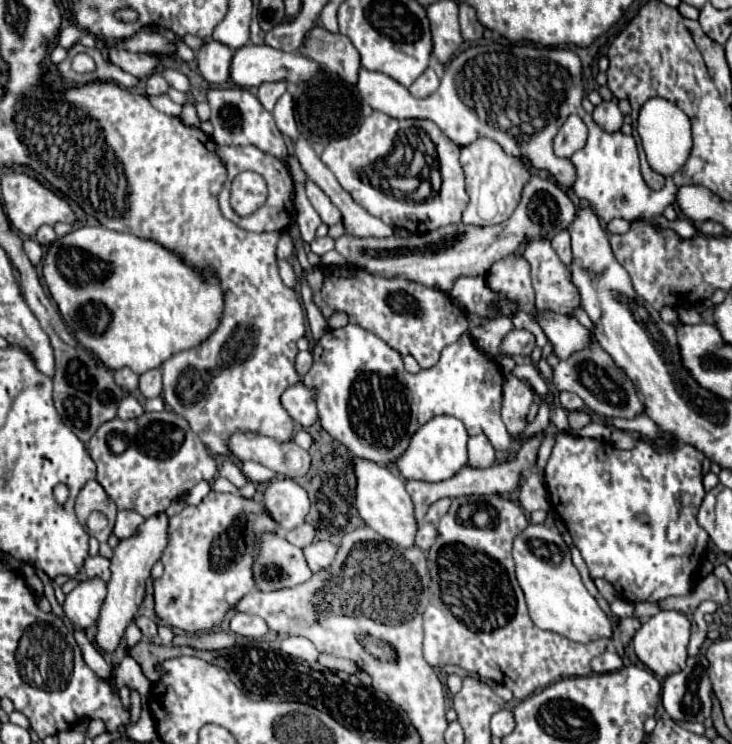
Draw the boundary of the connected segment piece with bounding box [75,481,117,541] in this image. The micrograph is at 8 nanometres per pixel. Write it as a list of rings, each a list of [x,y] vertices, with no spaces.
[[[89,481],[89,483],[79,491],[77,501],[75,501],[75,511],[77,511],[77,519],[79,519],[81,525],[87,523],[87,517],[89,517],[93,511],[99,511],[101,515],[105,515],[107,525],[105,525],[101,531],[97,531],[97,533],[91,531],[91,535],[97,537],[99,541],[107,541],[107,537],[109,537],[111,531],[113,531],[113,519],[115,519],[115,515],[117,515],[117,507],[115,507],[115,503],[105,495],[103,487],[101,487],[97,481]]]

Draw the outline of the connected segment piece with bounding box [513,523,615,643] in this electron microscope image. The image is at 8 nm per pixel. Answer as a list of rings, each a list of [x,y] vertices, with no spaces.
[[[529,523],[513,541],[513,559],[517,581],[525,593],[531,621],[545,631],[559,633],[577,643],[589,643],[593,639],[609,639],[613,625],[601,611],[595,597],[585,589],[579,571],[571,563],[569,547],[565,545],[557,529]]]

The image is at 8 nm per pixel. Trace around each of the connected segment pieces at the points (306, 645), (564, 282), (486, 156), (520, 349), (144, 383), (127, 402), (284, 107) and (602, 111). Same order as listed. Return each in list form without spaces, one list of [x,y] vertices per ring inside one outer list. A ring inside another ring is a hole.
[[[287,637],[281,641],[281,649],[293,657],[305,659],[305,661],[317,661],[319,651],[313,647],[313,643],[309,643],[309,639],[301,639],[301,637]]]
[[[537,239],[527,245],[523,251],[523,257],[531,265],[531,279],[533,279],[533,289],[535,289],[535,309],[537,311],[553,311],[553,313],[563,313],[571,315],[577,307],[581,307],[579,291],[571,281],[571,271],[567,265],[561,263],[559,255],[551,247],[549,239]]]
[[[479,137],[471,145],[461,147],[461,165],[465,171],[466,190],[471,197],[471,203],[463,213],[463,223],[483,227],[497,225],[509,219],[521,201],[521,191],[525,183],[531,177],[527,167],[517,157],[505,155],[505,151],[487,137]]]
[[[513,329],[511,333],[507,333],[507,337],[501,343],[501,353],[507,353],[507,355],[527,357],[531,355],[533,349],[535,349],[535,337],[525,329]]]
[[[151,369],[151,371],[145,371],[141,377],[139,377],[139,389],[143,393],[143,397],[159,397],[161,395],[161,369]]]
[[[125,397],[125,399],[121,401],[119,413],[117,413],[119,419],[137,419],[137,417],[141,417],[141,415],[143,415],[143,407],[137,403],[137,399]]]
[[[283,93],[279,97],[279,101],[275,103],[275,109],[273,109],[273,119],[275,119],[279,131],[285,137],[289,137],[289,139],[297,139],[299,137],[299,131],[297,131],[297,125],[295,125],[295,117],[293,117],[291,93]]]
[[[603,101],[595,107],[593,111],[593,121],[607,133],[615,133],[623,125],[623,113],[619,111],[617,103],[613,101]]]

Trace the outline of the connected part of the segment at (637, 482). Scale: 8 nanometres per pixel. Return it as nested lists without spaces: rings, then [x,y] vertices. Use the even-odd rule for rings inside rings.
[[[557,433],[553,453],[551,453],[547,467],[545,467],[545,483],[547,483],[547,491],[551,495],[551,503],[553,503],[555,511],[559,513],[563,523],[567,525],[567,531],[573,537],[573,545],[577,545],[577,549],[581,551],[583,559],[587,563],[591,579],[599,579],[599,577],[605,579],[607,583],[611,583],[615,587],[615,591],[621,599],[631,601],[631,603],[641,603],[641,601],[659,603],[665,597],[683,597],[683,595],[689,595],[693,591],[693,573],[699,569],[701,559],[705,557],[705,551],[707,551],[707,541],[709,541],[709,535],[697,523],[697,507],[701,505],[701,499],[705,495],[703,483],[701,483],[703,459],[705,459],[705,455],[701,451],[697,451],[691,445],[683,445],[683,443],[675,451],[669,451],[669,455],[661,455],[651,443],[645,443],[645,439],[639,439],[635,449],[623,451],[623,449],[613,447],[611,443],[585,439],[585,437],[573,437],[569,433]]]

